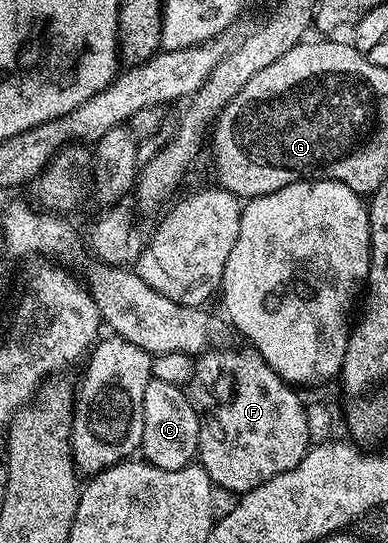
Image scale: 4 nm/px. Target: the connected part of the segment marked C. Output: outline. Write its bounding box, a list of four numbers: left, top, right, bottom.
[140,377,198,470]

